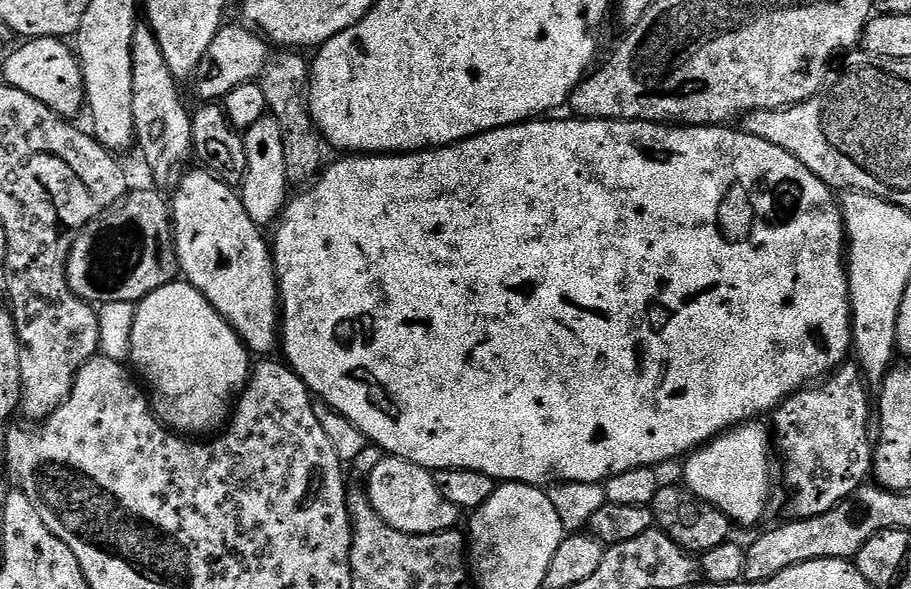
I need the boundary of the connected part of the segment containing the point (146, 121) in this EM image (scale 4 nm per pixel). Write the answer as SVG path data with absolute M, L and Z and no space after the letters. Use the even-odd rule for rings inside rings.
M144 22L136 26L131 42L131 86L134 140L158 184L156 186L162 188L168 178L179 173L180 164L193 153L192 117L182 104L177 81L166 66L152 28Z

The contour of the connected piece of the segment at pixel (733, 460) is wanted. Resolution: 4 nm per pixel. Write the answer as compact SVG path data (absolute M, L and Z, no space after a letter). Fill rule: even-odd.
M749 422L747 424L737 424L735 428L728 429L727 432L724 432L721 436L716 437L716 439L711 440L708 444L705 444L703 448L696 449L695 452L691 453L683 461L684 464L684 480L682 480L683 487L687 488L689 492L693 492L694 495L699 500L704 500L710 506L714 506L726 514L729 520L732 521L733 525L740 526L740 524L756 524L764 515L768 512L768 499L772 496L772 456L774 460L774 448L770 443L770 432L767 427L766 429L760 425L760 422Z

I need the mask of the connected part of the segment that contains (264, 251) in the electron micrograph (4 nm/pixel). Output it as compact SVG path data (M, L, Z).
M207 170L199 171L184 172L179 177L180 189L170 196L172 238L176 241L176 253L183 279L195 286L216 307L216 313L227 320L228 325L240 335L240 340L249 353L271 353L268 351L272 347L275 349L278 344L280 301L269 241L264 241L264 236L260 233L263 231L252 221L250 214L246 214L237 189L222 183Z

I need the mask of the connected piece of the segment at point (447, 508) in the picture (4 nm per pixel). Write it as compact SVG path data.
M385 455L372 468L368 476L366 491L372 509L394 530L421 536L435 532L447 532L457 527L462 516L461 509L456 508L438 490L435 475L429 469L401 460L399 456Z

